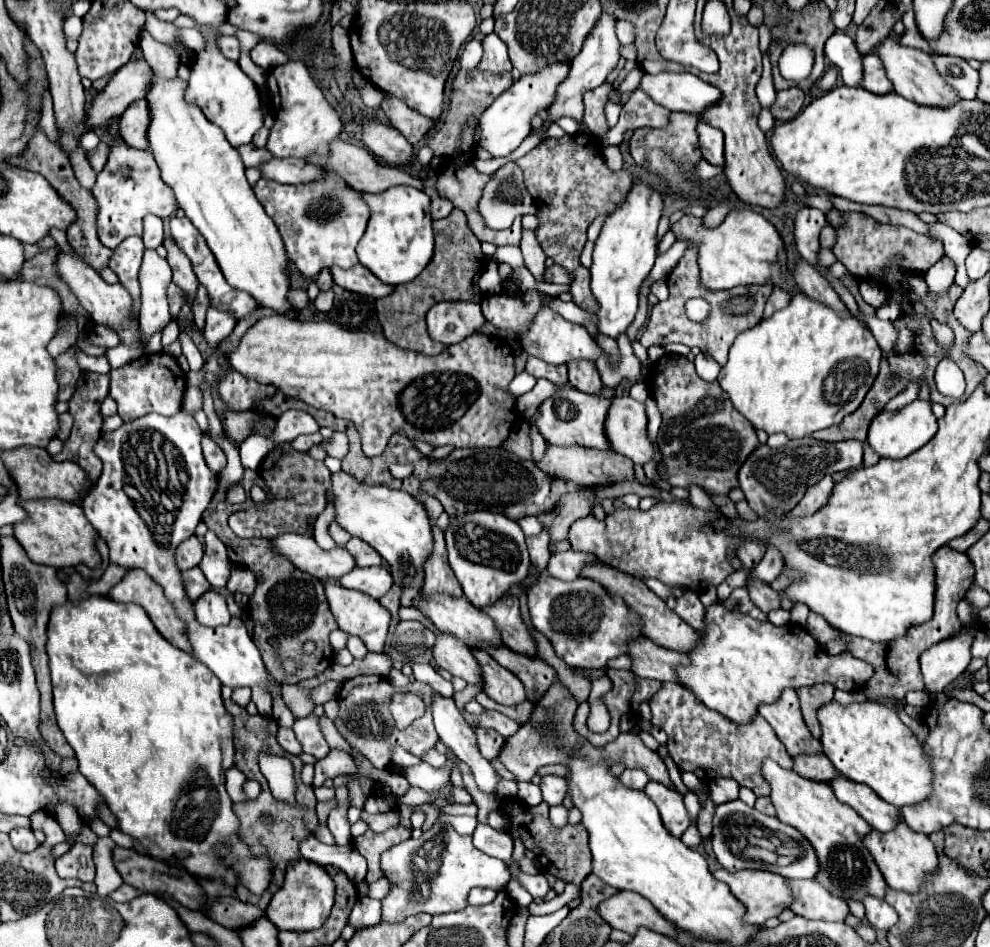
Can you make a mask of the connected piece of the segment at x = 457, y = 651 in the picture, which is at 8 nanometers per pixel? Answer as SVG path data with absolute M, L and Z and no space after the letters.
M438 634L436 646L434 646L434 660L440 668L448 670L452 676L466 680L468 684L474 684L482 690L482 678L480 678L480 664L476 658L472 658L472 650L464 646L460 640L452 638L450 634Z

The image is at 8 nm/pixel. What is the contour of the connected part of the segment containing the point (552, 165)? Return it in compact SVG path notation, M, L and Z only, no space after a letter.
M566 134L562 138L546 138L532 152L522 156L518 160L518 166L524 172L526 190L532 194L532 198L538 204L538 218L540 218L540 226L536 230L538 242L540 242L542 250L546 252L546 256L554 258L556 264L564 266L566 270L570 270L574 274L574 280L570 284L570 294L574 296L574 304L578 308L582 308L584 312L592 314L596 310L596 300L592 298L592 292L590 292L590 272L588 272L588 268L584 268L580 264L580 252L586 244L586 230L596 216L608 214L608 212L616 210L616 206L620 206L620 202L624 202L624 194L628 194L630 184L632 184L632 174L626 170L610 172L602 160L602 146L600 146L598 138L596 136L590 138L586 134L572 134L572 136Z

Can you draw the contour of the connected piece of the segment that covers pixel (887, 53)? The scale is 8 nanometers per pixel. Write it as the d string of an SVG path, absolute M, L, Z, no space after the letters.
M886 38L878 46L876 54L882 58L882 62L886 66L886 74L890 78L890 82L894 84L896 94L900 94L912 102L918 102L922 106L936 106L936 108L948 108L948 106L954 106L962 100L956 94L956 90L952 90L952 86L948 86L948 82L944 82L944 76L940 76L932 58L926 52L900 46L896 38Z

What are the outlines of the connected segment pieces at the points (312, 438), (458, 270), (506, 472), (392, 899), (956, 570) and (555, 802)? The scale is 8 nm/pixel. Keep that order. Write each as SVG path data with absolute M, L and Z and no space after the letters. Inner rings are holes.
M310 434L310 436L298 436L296 440L290 442L290 446L296 450L296 452L308 452L314 444L318 444L322 440L320 434Z
M452 210L446 218L434 220L434 258L430 260L428 268L422 270L420 276L416 276L412 282L396 286L396 290L390 296L384 296L376 300L376 312L378 320L384 328L384 336L408 350L416 350L428 356L436 356L444 352L448 346L442 346L440 342L434 342L426 328L426 312L442 300L470 300L470 302L482 302L484 294L478 286L480 280L480 240L472 234L472 230L466 224L462 210Z
M280 392L274 394L274 398L266 400L264 404L256 406L256 410L260 412L266 412L270 416L280 416L284 410L290 410L290 408L300 408L300 410L306 410L310 412L316 422L320 426L328 426L332 430L340 430L340 432L346 432L348 434L348 440L350 440L350 448L356 448L356 450L350 450L348 456L341 460L341 469L348 474L352 474L356 480L364 482L364 484L378 484L378 486L392 486L396 490L404 490L412 496L416 494L424 494L422 492L422 484L426 480L432 480L438 484L438 492L434 498L438 498L444 506L444 510L450 514L450 516L456 516L456 514L466 514L466 512L474 512L474 510L488 510L488 512L500 512L512 520L520 520L524 516L536 516L536 514L544 514L544 512L552 512L556 506L558 506L558 500L564 496L564 494L570 494L570 492L578 492L578 490L590 490L594 494L594 500L592 500L592 508L596 504L602 504L602 500L610 498L620 498L624 494L636 494L640 498L654 498L656 502L682 502L682 500L676 500L670 492L660 492L652 486L640 486L638 482L620 482L620 484L612 484L612 486L602 486L602 488L594 488L594 486L576 486L576 482L568 482L564 478L548 478L548 474L544 474L534 460L528 460L528 458L520 458L504 448L458 448L454 450L452 454L448 454L446 458L442 460L426 460L422 458L420 454L410 454L412 450L406 450L404 456L392 456L390 454L390 448L378 456L378 458L368 458L364 456L360 448L360 436L354 428L352 422L348 420L340 420L340 418L330 418L330 412L324 412L324 410L316 410L296 398L288 398ZM388 462L410 462L414 466L414 472L412 476L408 476L406 480L398 480L390 474L388 470Z
M434 824L432 830L426 830L424 836L420 838L410 838L408 842L396 844L390 850L386 850L380 858L380 868L384 870L384 878L390 880L390 892L386 894L386 898L382 898L382 922L390 922L390 924L404 922L404 918L420 912L428 912L434 916L434 914L464 910L468 906L466 902L468 892L472 888L480 886L480 888L492 888L500 892L506 888L510 880L506 862L480 852L472 844L470 836L460 836L454 828L442 828L440 824Z
M942 546L934 554L934 566L936 566L936 604L934 604L934 618L930 622L924 622L920 626L910 628L906 638L892 640L886 644L886 648L884 648L884 642L870 642L870 640L852 636L850 652L856 658L872 664L876 670L874 678L866 684L868 698L878 700L884 696L892 696L896 700L904 700L904 692L918 690L918 656L924 650L928 650L930 646L934 646L936 642L956 634L958 628L962 626L962 622L956 614L956 606L972 584L972 574L974 574L972 562L970 562L966 552L958 552L958 550L952 550L948 546Z
M544 776L540 782L540 788L542 788L544 802L548 806L560 806L566 796L568 782L566 782L566 778L560 778L560 776Z

